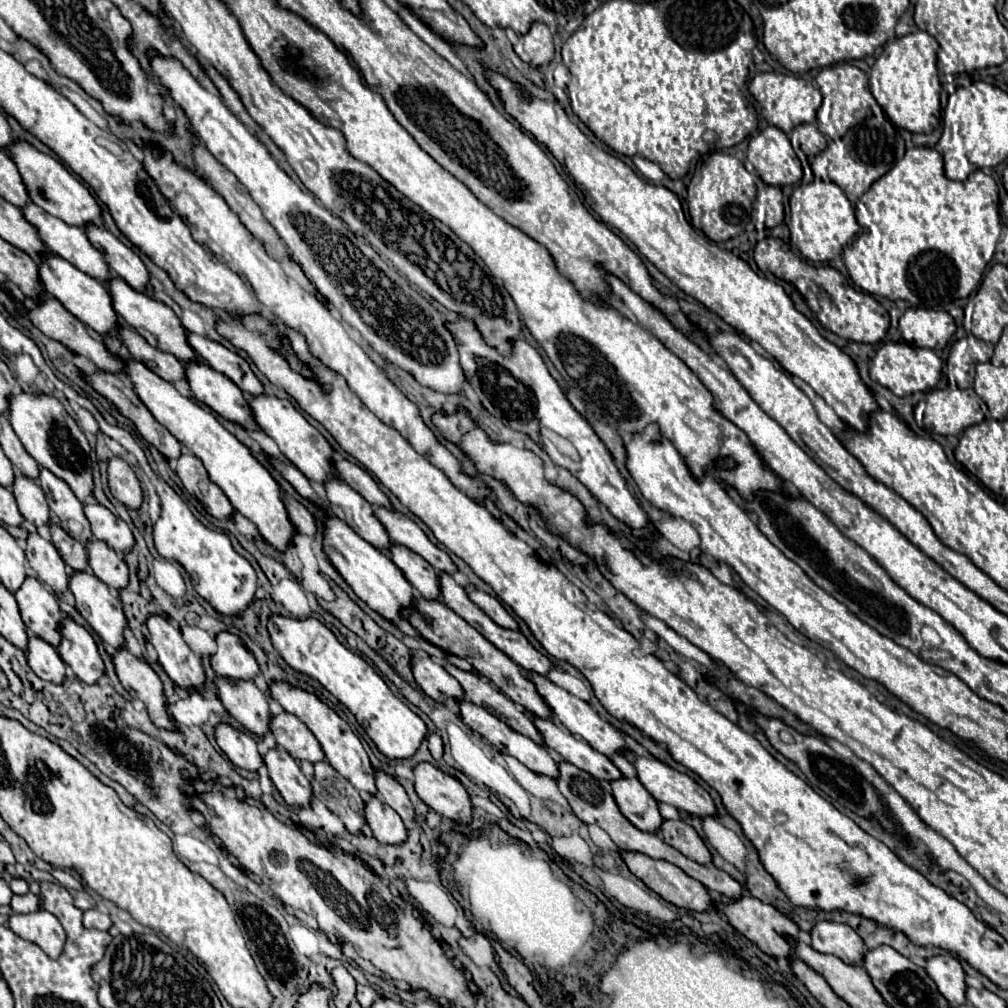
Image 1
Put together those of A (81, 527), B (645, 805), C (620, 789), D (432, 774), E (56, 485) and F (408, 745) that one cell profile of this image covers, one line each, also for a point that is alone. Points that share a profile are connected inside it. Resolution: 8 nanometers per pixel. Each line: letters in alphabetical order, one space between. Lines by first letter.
A E
B C
D
F

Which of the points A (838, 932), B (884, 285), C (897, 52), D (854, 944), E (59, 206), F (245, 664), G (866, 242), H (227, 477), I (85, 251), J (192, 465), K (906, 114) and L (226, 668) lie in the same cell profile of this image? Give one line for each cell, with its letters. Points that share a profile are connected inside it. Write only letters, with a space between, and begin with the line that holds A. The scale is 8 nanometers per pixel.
A D
B G
C K
E
F L
H
I
J

